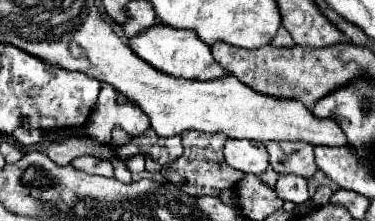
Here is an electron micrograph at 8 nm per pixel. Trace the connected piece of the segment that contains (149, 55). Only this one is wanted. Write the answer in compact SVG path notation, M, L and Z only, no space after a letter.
M156 23L154 27L146 29L144 33L140 33L138 37L130 39L130 49L144 59L146 63L150 63L152 67L156 67L158 71L164 71L172 77L182 77L182 79L194 79L194 81L206 81L206 79L220 79L222 75L228 75L226 69L212 57L210 45L202 43L198 39L198 35L194 35L194 31L186 31L186 29L174 29L174 27L166 27L162 23Z

